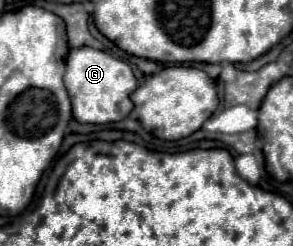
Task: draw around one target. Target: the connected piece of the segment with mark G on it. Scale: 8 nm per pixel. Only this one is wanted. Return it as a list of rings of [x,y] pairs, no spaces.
[[[92,47],[70,49],[70,55],[66,59],[64,85],[72,99],[72,113],[78,123],[104,125],[104,123],[122,121],[124,117],[128,117],[128,113],[134,107],[130,95],[136,89],[136,77],[130,65],[122,59],[116,59]]]

